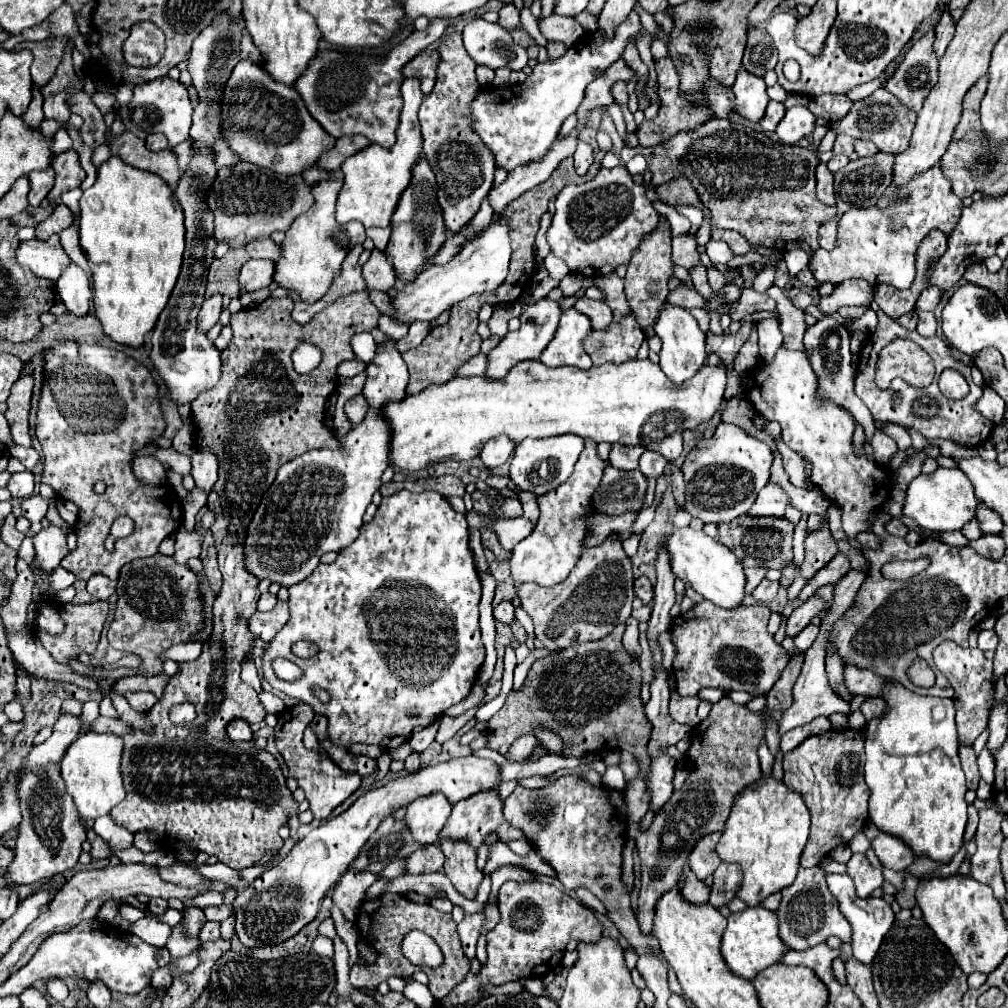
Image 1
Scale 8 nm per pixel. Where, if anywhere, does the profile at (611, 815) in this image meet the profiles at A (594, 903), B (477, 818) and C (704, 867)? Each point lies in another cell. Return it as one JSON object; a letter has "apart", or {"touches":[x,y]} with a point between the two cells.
{"A":{"touches":[594,895]},"B":{"touches":[508,821]},"C":"apart"}

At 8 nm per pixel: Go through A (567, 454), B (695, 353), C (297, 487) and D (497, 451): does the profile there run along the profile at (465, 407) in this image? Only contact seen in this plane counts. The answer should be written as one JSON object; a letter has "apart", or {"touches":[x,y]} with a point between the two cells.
{"A":{"touches":[551,436]},"B":{"touches":[675,383]},"C":{"touches":[389,424]},"D":{"touches":[495,437]}}

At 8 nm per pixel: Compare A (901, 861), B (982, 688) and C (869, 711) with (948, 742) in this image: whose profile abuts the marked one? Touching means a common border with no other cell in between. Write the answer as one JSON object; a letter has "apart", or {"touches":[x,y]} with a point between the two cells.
{"A":{"touches":[901,840]},"B":{"touches":[955,721]},"C":{"touches":[883,713]}}

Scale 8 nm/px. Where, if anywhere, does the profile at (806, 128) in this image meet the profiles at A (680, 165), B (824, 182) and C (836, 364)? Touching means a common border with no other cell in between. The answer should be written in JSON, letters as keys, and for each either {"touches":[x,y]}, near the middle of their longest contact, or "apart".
{"A":{"touches":[785,143]},"B":"apart","C":"apart"}

